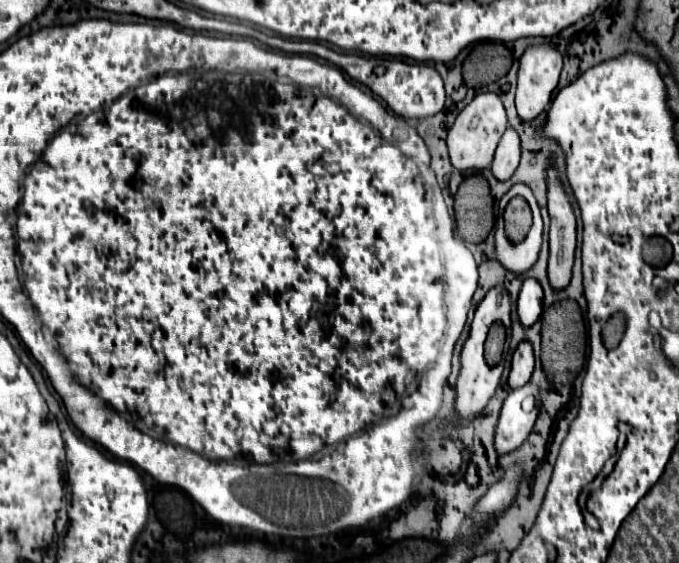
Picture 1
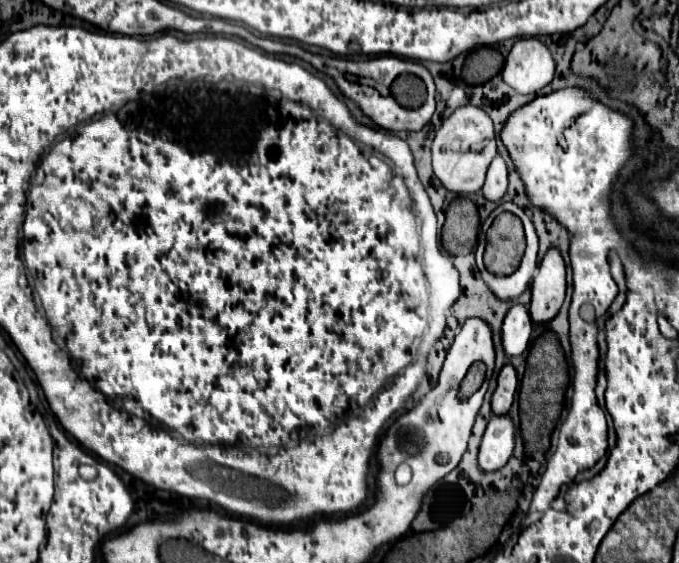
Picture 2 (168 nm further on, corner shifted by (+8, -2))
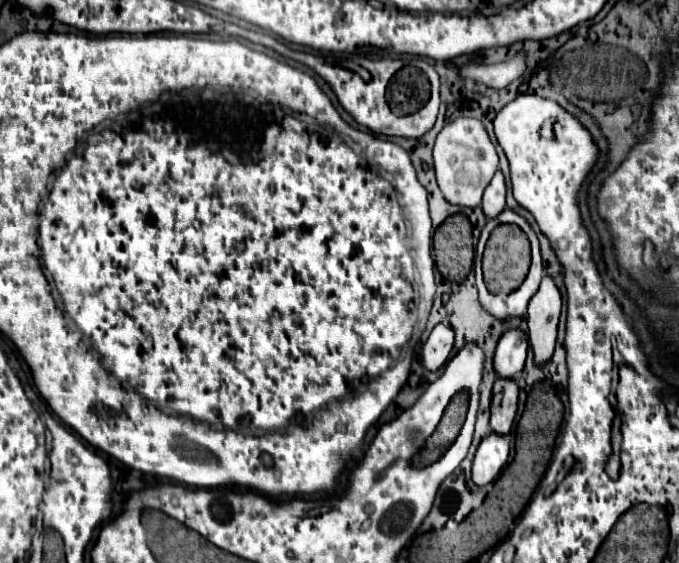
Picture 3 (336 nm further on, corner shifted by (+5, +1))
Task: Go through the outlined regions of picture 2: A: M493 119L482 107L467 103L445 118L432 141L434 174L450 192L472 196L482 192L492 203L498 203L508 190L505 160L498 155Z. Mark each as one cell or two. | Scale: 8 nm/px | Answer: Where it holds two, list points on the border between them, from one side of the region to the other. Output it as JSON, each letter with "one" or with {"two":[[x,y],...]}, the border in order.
{"A":{"two":[[498,155],[488,165],[480,191]]}}

